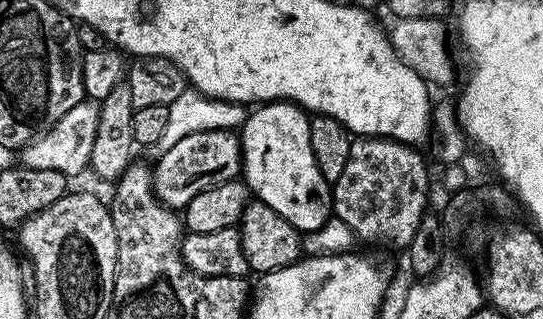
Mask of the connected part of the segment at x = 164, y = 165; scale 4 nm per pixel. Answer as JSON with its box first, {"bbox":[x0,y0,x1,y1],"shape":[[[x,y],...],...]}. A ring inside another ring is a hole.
{"bbox":[154,127,241,211],"shape":[[[209,127],[199,129],[197,133],[185,133],[176,138],[169,149],[159,154],[154,164],[154,188],[160,202],[169,209],[183,211],[201,191],[212,185],[221,185],[233,180],[241,172],[240,139],[235,132],[228,129]]]}

